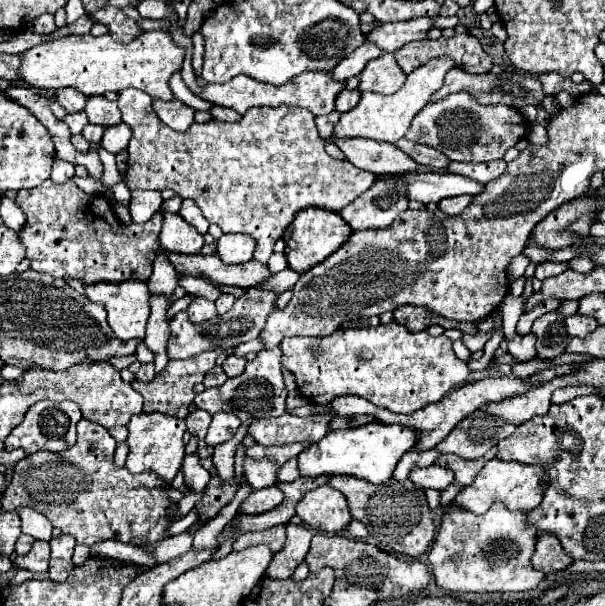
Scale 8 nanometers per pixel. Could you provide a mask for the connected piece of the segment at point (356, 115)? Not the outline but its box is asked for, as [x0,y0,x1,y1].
[333,57,453,143]

